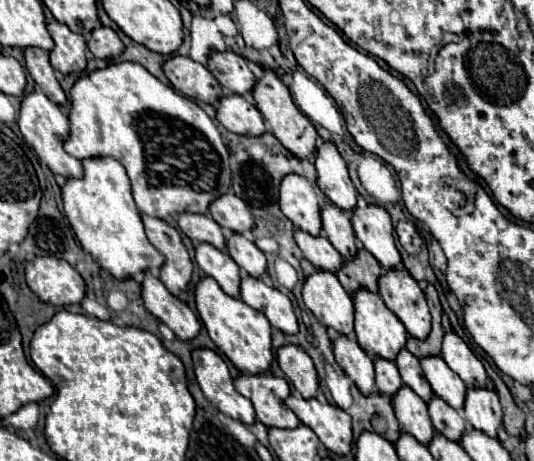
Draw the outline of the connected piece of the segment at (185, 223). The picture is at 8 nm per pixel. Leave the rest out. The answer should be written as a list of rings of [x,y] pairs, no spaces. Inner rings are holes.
[[[180,214],[178,226],[192,242],[208,242],[216,248],[226,246],[222,228],[212,220],[210,214]]]

